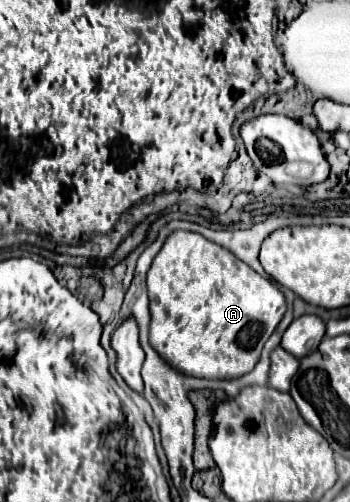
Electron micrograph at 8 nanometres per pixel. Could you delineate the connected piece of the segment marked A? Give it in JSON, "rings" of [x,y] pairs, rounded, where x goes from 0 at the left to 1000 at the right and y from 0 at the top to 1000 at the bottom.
{"rings":[[[500,458],[477,470],[426,534],[420,574],[431,614],[426,681],[443,685],[449,701],[494,733],[563,753],[654,757],[717,741],[740,717],[757,677],[780,665],[814,625],[814,590],[769,554],[734,546],[666,502],[563,462]]]}

